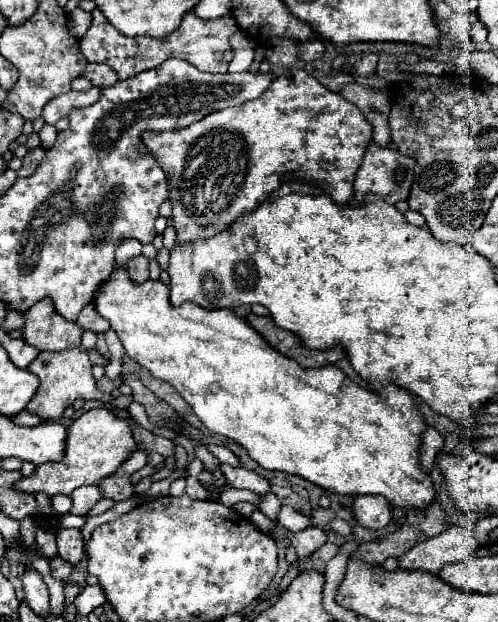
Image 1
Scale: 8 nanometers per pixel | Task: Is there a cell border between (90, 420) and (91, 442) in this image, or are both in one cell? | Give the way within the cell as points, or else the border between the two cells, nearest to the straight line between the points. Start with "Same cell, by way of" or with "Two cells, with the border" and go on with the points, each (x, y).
Same cell, by way of (97, 432)

